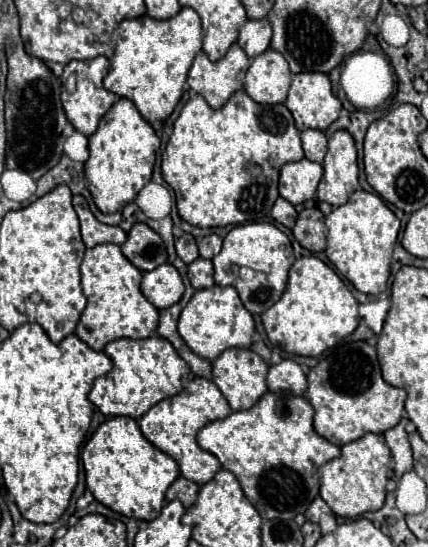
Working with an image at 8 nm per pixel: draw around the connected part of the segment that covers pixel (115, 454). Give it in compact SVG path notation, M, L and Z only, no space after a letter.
M109 417L81 451L87 489L105 507L139 521L155 519L165 505L165 491L179 477L177 463L149 443L131 417Z

